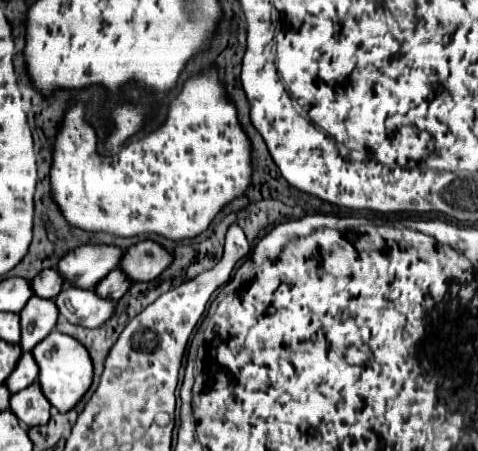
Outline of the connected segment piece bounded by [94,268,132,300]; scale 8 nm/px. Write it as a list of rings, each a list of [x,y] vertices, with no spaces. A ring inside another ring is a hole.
[[[114,268],[94,290],[100,296],[106,296],[110,300],[120,300],[120,296],[124,296],[130,286],[132,286],[132,282],[124,280],[124,272],[120,272],[118,268]]]

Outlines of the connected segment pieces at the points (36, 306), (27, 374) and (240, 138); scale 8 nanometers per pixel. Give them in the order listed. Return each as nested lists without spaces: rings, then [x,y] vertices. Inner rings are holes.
[[[32,296],[26,308],[20,312],[22,318],[22,350],[32,350],[38,342],[42,342],[56,326],[58,308],[54,300],[40,300]]]
[[[22,352],[20,360],[18,360],[18,364],[14,368],[14,372],[6,380],[6,386],[8,386],[8,390],[12,394],[16,394],[22,388],[26,388],[32,382],[36,382],[36,378],[38,378],[38,364],[36,364],[32,352]]]
[[[210,68],[206,72],[202,72],[200,76],[194,76],[190,78],[182,92],[178,94],[176,100],[172,100],[172,104],[176,104],[174,108],[170,108],[168,112],[168,120],[164,122],[164,126],[160,126],[158,130],[154,130],[152,134],[148,134],[146,138],[142,140],[129,141],[116,154],[108,154],[104,156],[99,154],[96,150],[96,132],[92,130],[92,126],[84,120],[84,106],[82,104],[76,104],[74,108],[68,110],[64,122],[62,122],[62,128],[56,136],[56,144],[54,144],[54,166],[52,166],[52,194],[54,194],[54,200],[58,202],[64,218],[76,226],[76,228],[82,228],[86,232],[108,232],[108,234],[118,234],[118,236],[140,236],[140,234],[160,234],[160,236],[166,236],[170,240],[184,240],[184,238],[194,238],[198,236],[200,232],[204,232],[208,228],[208,224],[212,222],[212,218],[234,198],[242,196],[244,190],[248,188],[250,184],[250,172],[252,172],[252,162],[250,162],[250,142],[246,138],[246,134],[242,132],[240,124],[238,124],[238,118],[236,118],[236,110],[234,110],[234,104],[226,100],[226,92],[224,92],[224,86],[218,82],[218,72],[216,68]]]

